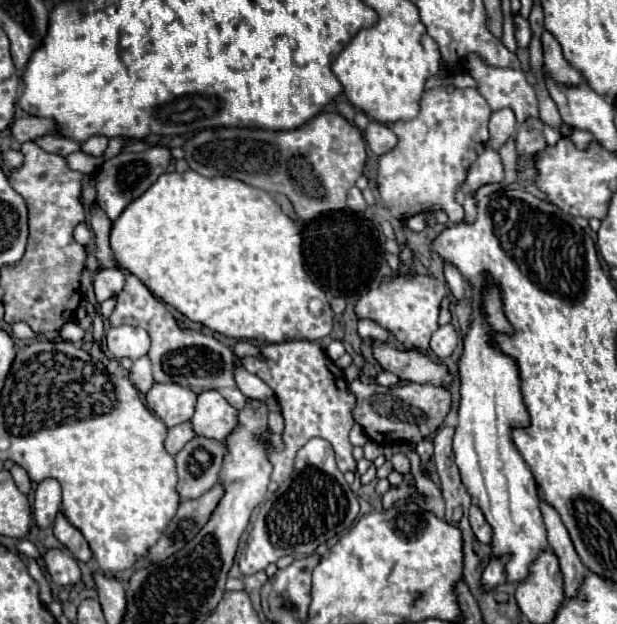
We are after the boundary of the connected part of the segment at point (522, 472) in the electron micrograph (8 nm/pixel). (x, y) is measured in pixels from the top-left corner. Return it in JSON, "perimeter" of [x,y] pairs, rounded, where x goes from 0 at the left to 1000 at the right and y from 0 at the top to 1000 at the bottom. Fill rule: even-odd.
{"perimeter":[[[793,462],[786,468],[783,494],[786,503],[763,516],[763,529],[750,545],[754,554],[744,577],[747,647],[744,679],[734,702],[734,728],[754,782],[776,801],[789,837],[799,843],[799,891],[822,885],[831,888],[818,904],[818,913],[828,933],[841,933],[854,923],[861,897],[867,897],[877,881],[890,878],[890,869],[874,821],[867,766],[828,705],[831,683],[857,679],[857,663],[841,625],[841,596],[825,571],[796,554],[796,529],[831,532],[828,519],[815,506],[806,462]]]}

